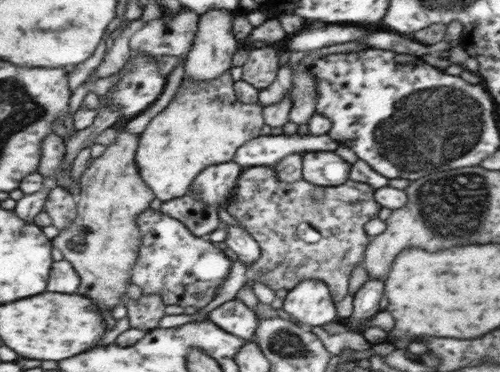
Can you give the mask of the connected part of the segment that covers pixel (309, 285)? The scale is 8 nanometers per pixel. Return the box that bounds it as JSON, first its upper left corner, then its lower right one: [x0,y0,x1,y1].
[282,279,335,327]

